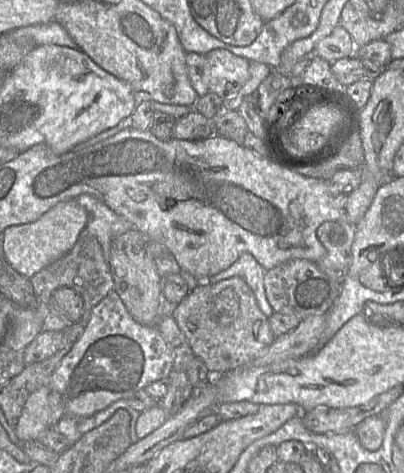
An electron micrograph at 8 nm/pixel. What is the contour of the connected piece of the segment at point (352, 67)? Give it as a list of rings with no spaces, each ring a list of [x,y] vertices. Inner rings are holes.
[[[348,56],[332,63],[332,71],[345,86],[363,79],[374,80],[385,68],[360,56]]]

